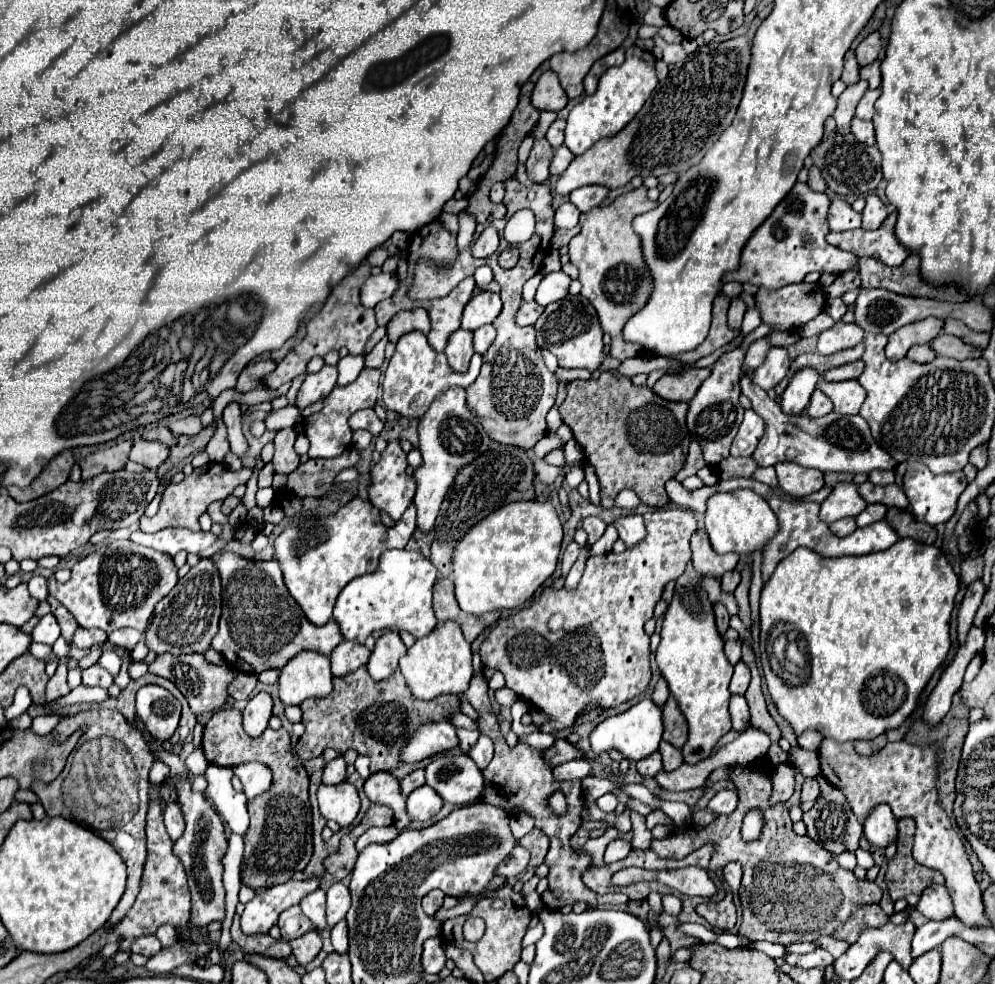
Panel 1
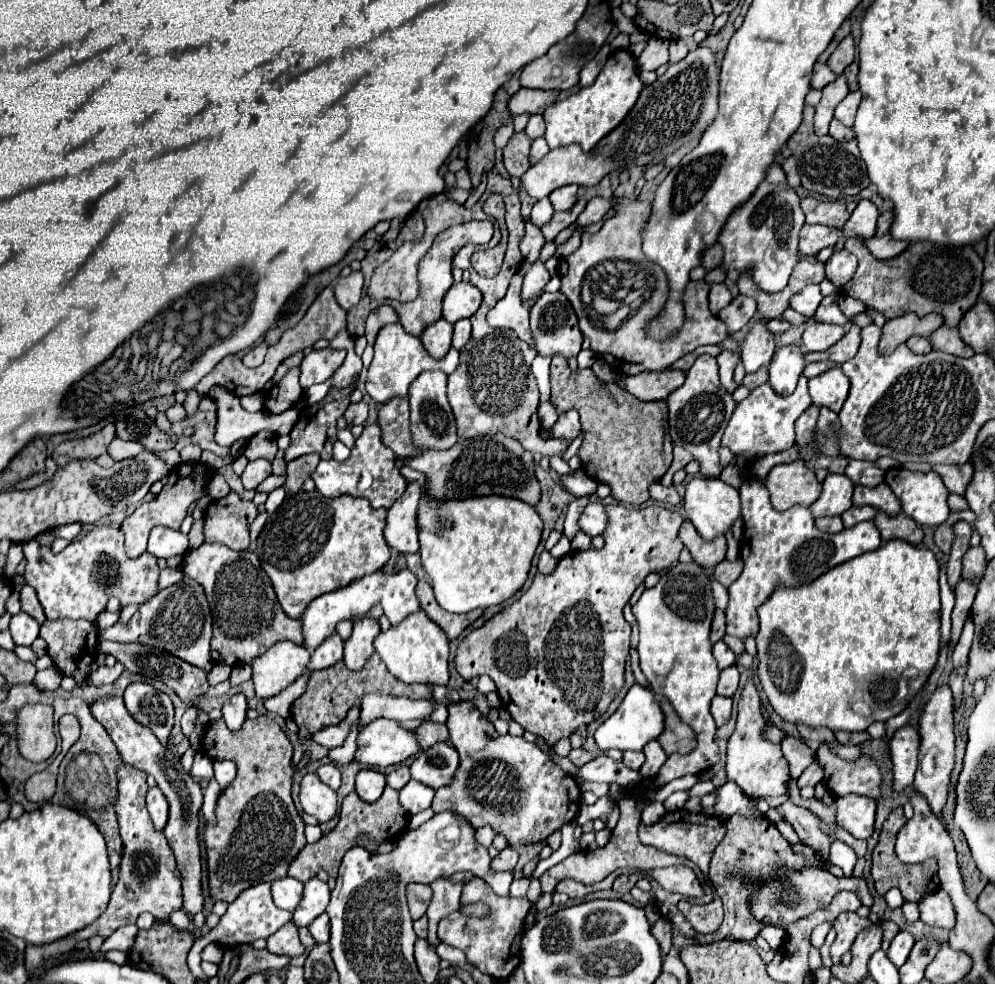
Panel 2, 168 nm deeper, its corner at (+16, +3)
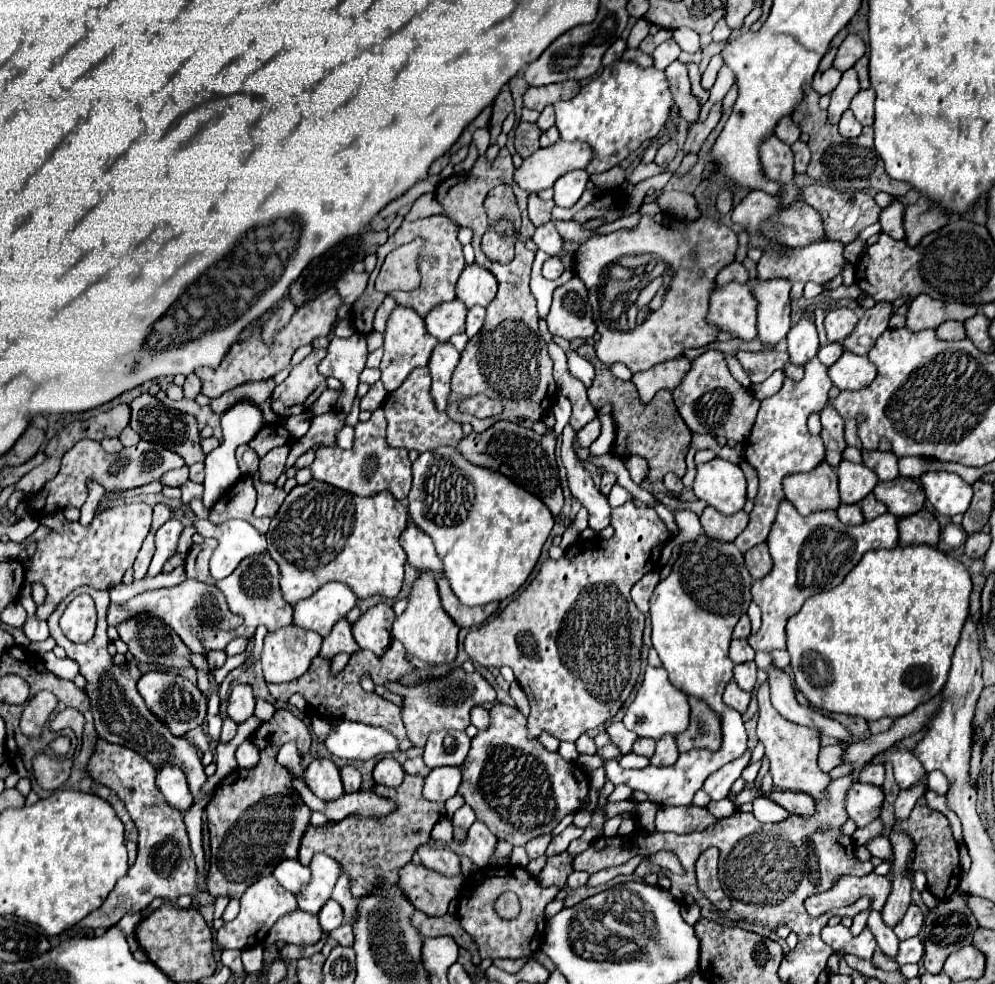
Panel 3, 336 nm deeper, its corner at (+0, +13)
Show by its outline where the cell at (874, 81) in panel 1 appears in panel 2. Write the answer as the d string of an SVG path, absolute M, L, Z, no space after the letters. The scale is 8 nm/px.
M850 63L846 69L844 69L844 77L848 79L848 87L850 91L856 91L858 89L858 63Z

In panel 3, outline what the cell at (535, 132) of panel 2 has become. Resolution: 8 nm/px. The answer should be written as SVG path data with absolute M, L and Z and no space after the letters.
M548 105L548 107L540 113L536 125L538 125L542 131L546 131L546 129L550 129L550 127L554 125L554 107L552 107L552 105Z

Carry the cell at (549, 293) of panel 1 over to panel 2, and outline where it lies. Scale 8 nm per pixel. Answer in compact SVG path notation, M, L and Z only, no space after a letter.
M536 261L534 265L532 265L532 269L526 273L526 277L524 277L524 283L522 283L522 299L524 301L530 301L532 297L538 297L542 291L544 291L544 287L546 287L546 283L550 281L550 273L548 273L548 269L544 267L544 263L542 261Z

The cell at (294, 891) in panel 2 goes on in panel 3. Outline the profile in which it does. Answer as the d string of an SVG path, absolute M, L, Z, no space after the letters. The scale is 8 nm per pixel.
M298 859L296 861L280 861L280 865L276 865L272 875L290 893L298 893L310 881L310 869L300 865Z

